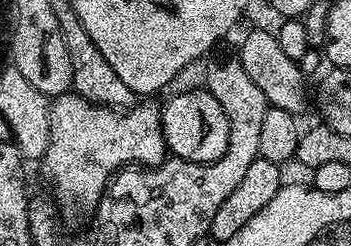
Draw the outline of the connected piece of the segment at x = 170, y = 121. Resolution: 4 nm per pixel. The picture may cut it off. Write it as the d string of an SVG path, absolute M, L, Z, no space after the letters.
M204 87L177 93L169 102L164 102L161 130L165 136L166 150L183 161L206 165L222 157L229 146L229 116L225 113L224 104Z

